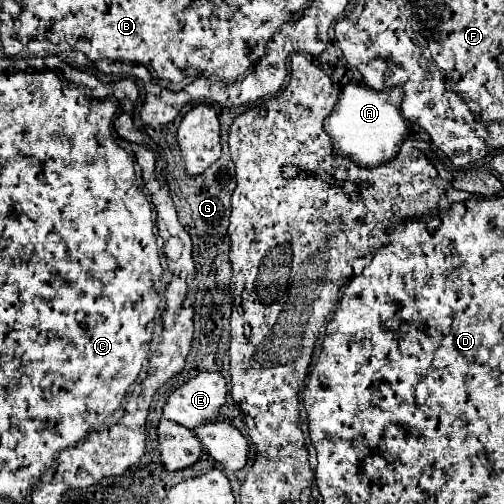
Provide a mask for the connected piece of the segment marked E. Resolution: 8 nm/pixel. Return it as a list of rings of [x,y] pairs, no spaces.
[[[202,371],[168,397],[164,417],[188,429],[196,429],[222,415],[226,395],[226,379],[220,373]]]

